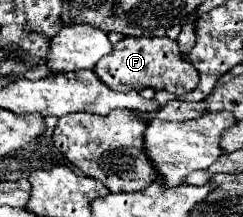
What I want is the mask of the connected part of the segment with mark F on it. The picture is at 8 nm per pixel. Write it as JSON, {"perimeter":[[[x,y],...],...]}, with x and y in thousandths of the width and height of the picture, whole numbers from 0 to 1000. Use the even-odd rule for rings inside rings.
{"perimeter":[[[683,166],[667,175],[502,175],[469,221],[461,249],[412,267],[412,286],[387,304],[387,341],[461,415],[519,424],[519,415],[576,415],[576,406],[634,406],[634,415],[691,415],[716,424],[724,378],[749,424],[716,424],[733,442],[774,433],[798,313],[782,286],[749,276],[749,249],[724,212],[724,184],[700,184]]]}

